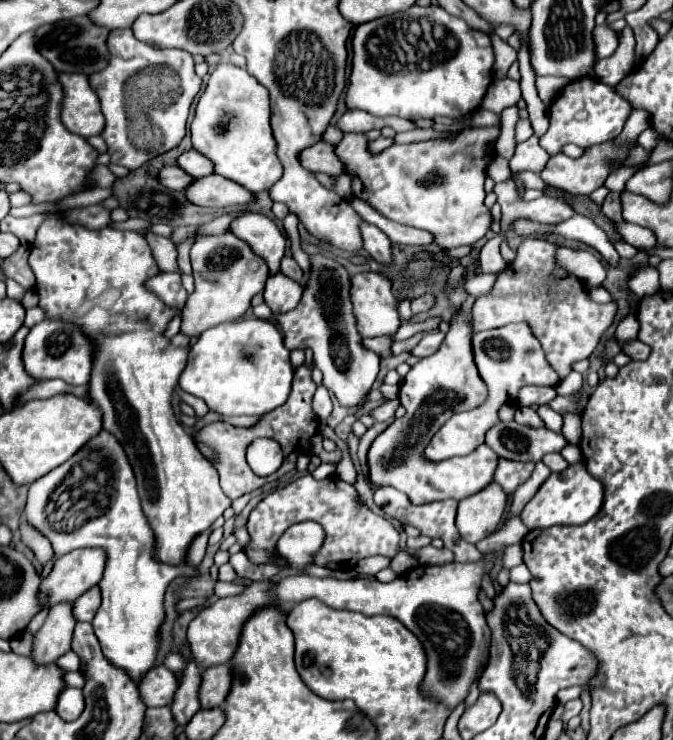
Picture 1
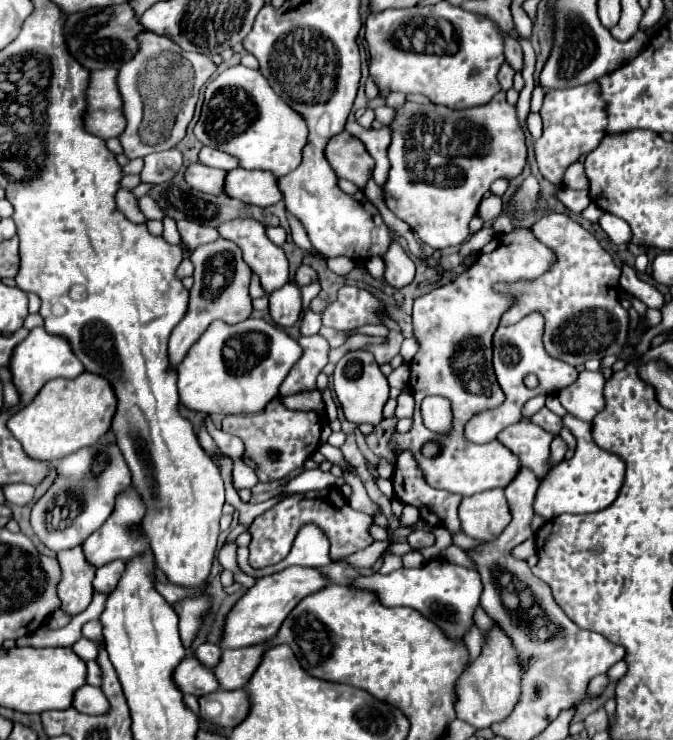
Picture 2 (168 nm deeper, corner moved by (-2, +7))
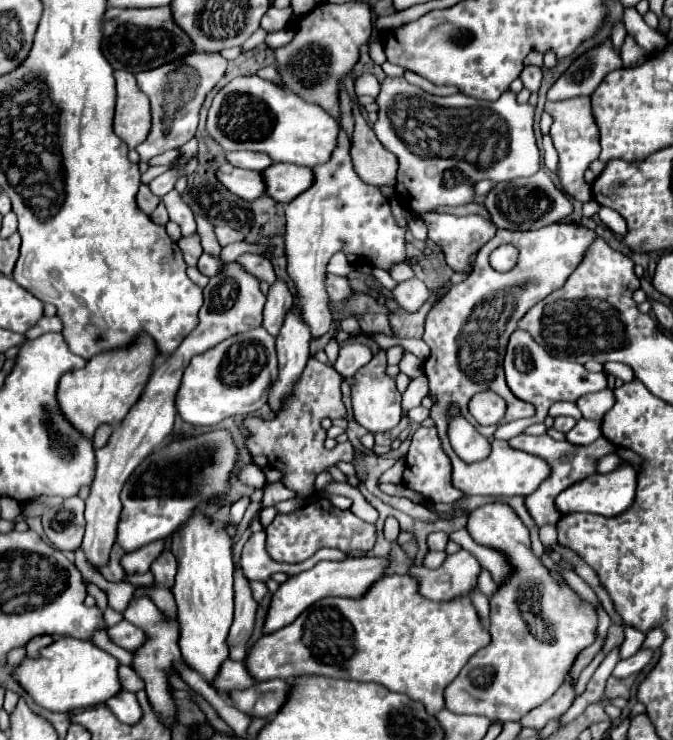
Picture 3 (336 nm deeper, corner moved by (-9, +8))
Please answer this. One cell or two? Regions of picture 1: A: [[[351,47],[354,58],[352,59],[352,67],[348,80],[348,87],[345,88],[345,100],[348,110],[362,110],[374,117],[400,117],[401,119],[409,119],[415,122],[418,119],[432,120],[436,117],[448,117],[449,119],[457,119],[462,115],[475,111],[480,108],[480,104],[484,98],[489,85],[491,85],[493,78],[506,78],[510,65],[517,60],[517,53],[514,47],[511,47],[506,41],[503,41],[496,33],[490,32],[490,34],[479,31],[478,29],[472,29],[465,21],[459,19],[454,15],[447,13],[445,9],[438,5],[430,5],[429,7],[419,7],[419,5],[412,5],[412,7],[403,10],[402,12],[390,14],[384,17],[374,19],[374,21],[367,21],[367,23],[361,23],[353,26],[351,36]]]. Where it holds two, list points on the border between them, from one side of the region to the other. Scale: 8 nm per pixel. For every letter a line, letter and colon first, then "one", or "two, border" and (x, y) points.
A: two, border (489, 34), (488, 37), (494, 54), (492, 66), (492, 74), (494, 76)

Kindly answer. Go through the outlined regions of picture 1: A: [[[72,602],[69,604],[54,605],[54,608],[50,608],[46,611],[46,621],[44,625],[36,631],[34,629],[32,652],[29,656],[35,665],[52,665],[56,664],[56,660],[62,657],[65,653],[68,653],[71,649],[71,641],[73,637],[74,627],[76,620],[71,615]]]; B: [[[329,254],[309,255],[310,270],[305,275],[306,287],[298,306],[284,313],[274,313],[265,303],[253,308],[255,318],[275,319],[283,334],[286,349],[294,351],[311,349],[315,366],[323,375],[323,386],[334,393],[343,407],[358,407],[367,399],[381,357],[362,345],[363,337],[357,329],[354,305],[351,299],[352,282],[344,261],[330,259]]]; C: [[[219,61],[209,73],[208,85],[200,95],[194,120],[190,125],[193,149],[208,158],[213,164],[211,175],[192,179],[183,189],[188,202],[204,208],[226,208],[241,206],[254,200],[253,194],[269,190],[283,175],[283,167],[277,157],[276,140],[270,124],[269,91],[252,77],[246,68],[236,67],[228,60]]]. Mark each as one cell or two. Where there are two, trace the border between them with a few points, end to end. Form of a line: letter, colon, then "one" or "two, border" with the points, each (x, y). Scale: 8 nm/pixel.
A: one
B: one
C: two, border (212, 172), (233, 180), (252, 194)

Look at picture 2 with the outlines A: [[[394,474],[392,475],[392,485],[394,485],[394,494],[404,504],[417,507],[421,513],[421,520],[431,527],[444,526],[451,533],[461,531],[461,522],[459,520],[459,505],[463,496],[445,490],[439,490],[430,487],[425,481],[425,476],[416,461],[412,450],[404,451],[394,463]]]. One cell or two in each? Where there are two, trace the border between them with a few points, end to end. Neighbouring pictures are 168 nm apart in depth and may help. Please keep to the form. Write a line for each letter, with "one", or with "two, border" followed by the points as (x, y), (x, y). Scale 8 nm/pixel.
A: one

